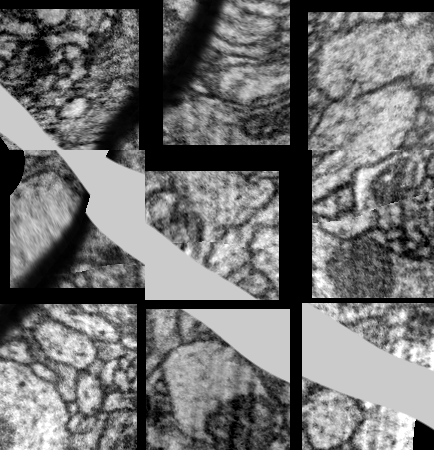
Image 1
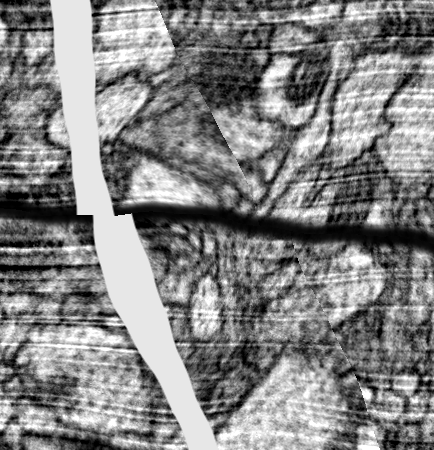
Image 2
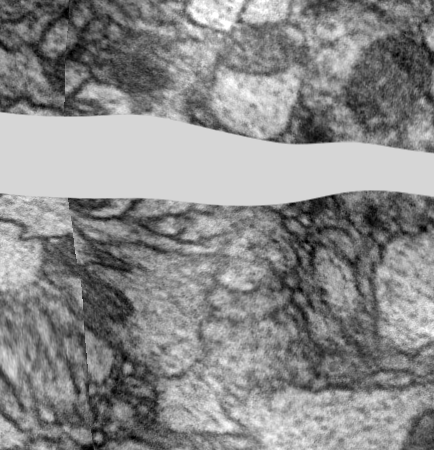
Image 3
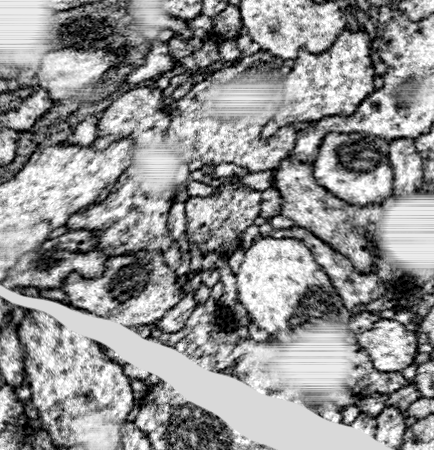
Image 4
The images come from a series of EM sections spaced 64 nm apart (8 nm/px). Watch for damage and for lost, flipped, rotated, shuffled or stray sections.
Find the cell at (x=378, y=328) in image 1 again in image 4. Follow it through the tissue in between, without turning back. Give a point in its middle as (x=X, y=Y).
(x=362, y=321)

